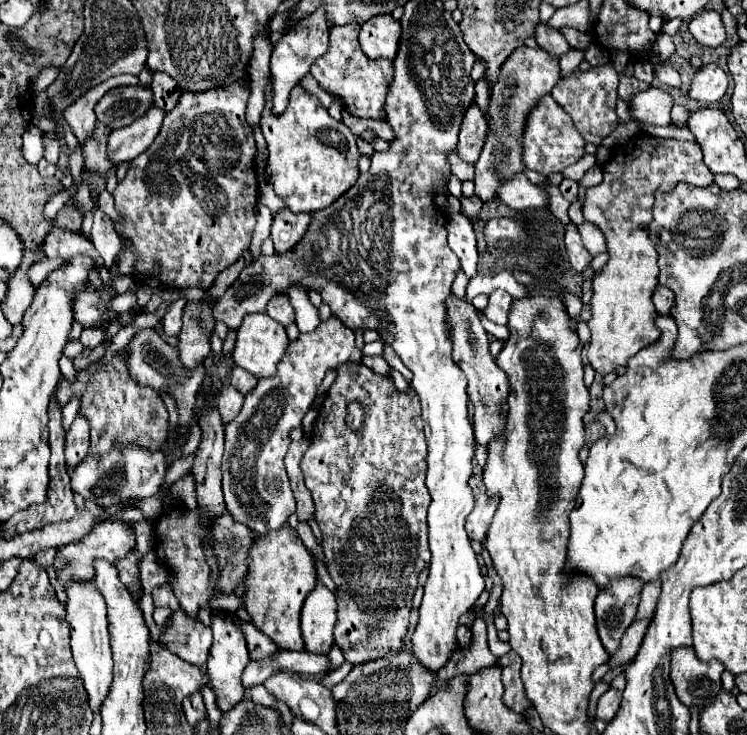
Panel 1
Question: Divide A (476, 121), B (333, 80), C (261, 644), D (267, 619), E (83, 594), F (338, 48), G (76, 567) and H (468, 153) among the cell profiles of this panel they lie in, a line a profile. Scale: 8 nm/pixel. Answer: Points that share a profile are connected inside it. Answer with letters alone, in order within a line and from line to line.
A H
B F
C
D
E
G

